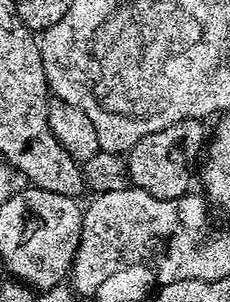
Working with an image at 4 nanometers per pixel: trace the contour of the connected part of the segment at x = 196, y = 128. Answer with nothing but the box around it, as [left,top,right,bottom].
[126,117,206,198]

